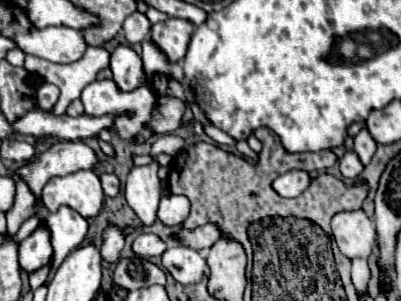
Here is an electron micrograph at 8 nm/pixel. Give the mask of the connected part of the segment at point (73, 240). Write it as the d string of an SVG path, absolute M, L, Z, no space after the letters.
M62 205L58 211L42 211L40 225L50 229L50 243L54 249L54 261L50 267L50 275L58 271L58 265L66 259L70 251L74 251L88 233L88 221L76 213L74 209Z

